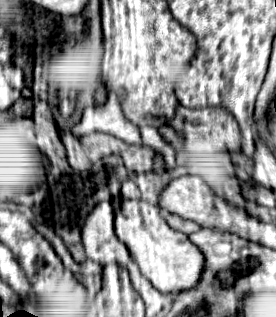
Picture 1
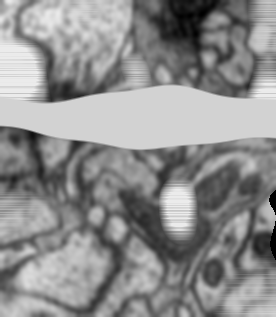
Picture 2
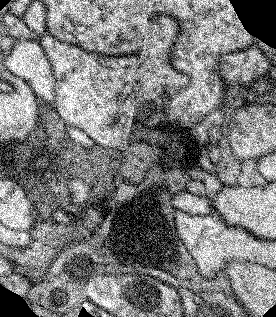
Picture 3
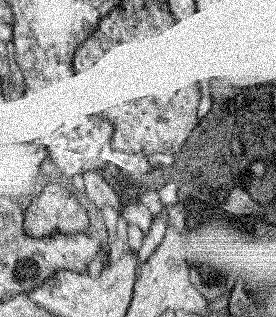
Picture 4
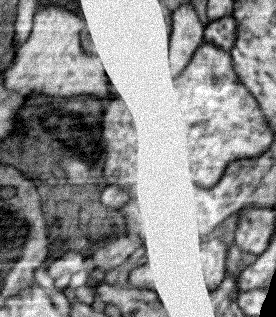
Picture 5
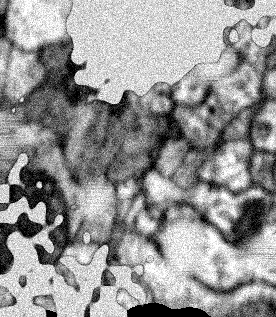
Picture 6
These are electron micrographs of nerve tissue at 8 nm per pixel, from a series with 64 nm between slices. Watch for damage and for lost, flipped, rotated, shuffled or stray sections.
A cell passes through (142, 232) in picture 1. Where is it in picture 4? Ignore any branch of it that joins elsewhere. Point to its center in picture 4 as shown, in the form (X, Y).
(81, 301)

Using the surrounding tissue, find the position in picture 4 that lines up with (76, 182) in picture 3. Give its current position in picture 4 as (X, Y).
(235, 132)

